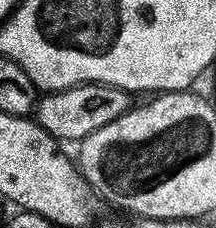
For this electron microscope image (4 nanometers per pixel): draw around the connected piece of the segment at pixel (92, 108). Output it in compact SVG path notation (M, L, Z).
M83 82L80 86L70 86L64 90L53 90L44 93L36 101L33 111L34 121L49 132L60 144L78 143L89 132L97 132L97 128L105 128L109 120L117 120L117 116L126 114L132 109L132 95L116 86L106 86L100 82Z

